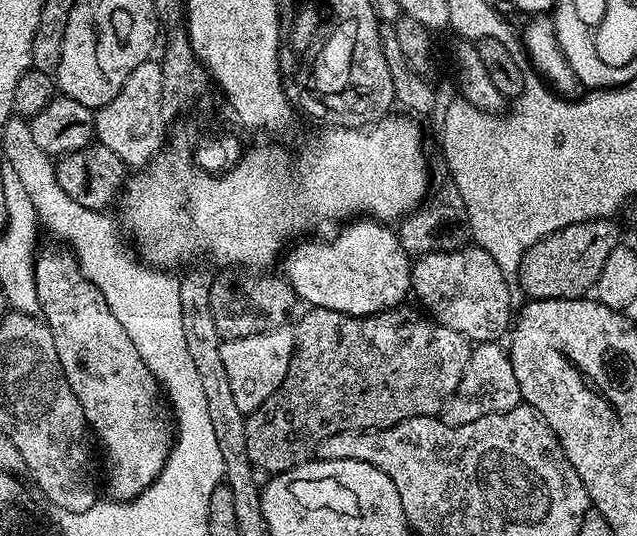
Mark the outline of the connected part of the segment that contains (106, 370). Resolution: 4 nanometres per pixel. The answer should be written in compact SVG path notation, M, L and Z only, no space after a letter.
M64 246L46 248L39 251L36 263L36 285L39 290L42 319L48 325L50 334L54 334L54 350L58 350L58 362L74 390L74 398L84 411L91 435L104 447L108 455L108 492L113 500L132 500L142 494L145 488L159 478L164 464L172 452L174 443L174 420L169 405L162 395L162 385L155 374L142 362L134 342L130 342L126 330L122 330L118 318L110 314L102 290L94 286L82 274L75 256Z

